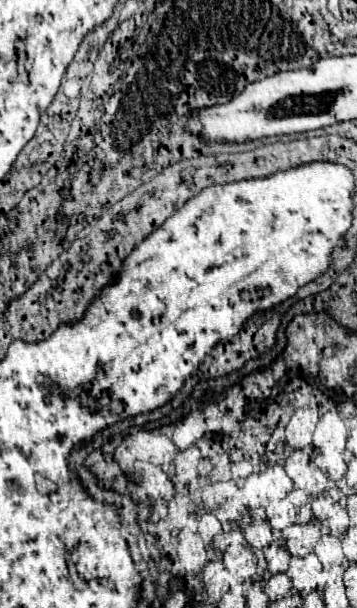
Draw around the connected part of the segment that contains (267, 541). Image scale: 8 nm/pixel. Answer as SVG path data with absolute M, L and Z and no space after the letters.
M263 508L258 509L246 509L248 515L251 517L252 522L249 527L243 530L245 540L252 549L268 548L268 552L272 552L274 543L278 541L278 537L282 535L278 534L274 539L272 535L272 529L267 521L265 511Z

